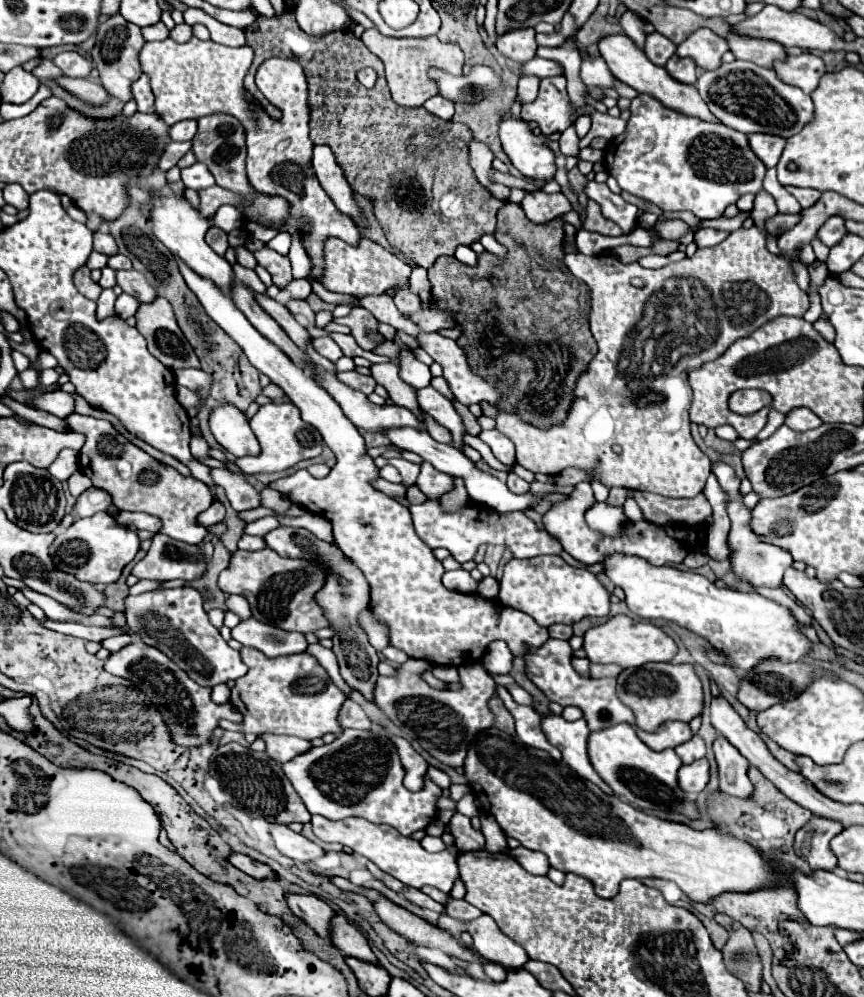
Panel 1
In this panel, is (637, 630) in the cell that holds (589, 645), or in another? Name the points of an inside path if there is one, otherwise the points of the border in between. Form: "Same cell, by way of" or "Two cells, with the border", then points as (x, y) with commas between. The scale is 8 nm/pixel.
Same cell, by way of (612, 640)

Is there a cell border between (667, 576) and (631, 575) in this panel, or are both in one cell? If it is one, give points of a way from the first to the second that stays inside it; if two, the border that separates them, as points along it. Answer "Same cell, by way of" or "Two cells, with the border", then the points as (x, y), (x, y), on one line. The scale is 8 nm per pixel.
Same cell, by way of (648, 579)

